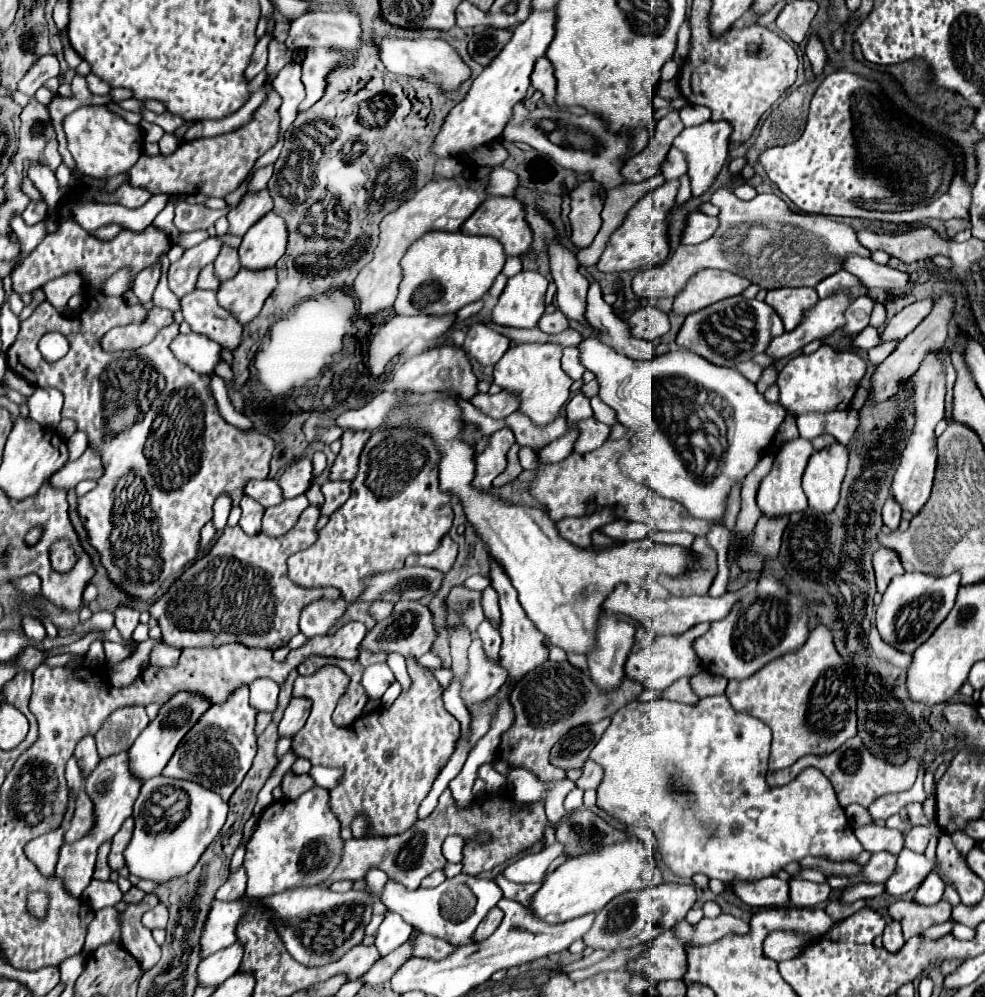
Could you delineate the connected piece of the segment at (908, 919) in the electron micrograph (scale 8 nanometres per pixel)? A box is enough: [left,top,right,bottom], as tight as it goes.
[889,899,951,939]

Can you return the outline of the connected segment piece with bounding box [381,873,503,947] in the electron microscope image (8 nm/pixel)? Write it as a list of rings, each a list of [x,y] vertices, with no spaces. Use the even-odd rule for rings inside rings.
[[[461,873],[451,879],[445,879],[441,885],[433,889],[415,889],[415,891],[407,891],[403,885],[395,881],[387,881],[381,901],[385,903],[389,911],[399,913],[415,929],[421,929],[423,933],[445,939],[453,947],[463,947],[463,945],[475,943],[473,933],[479,925],[478,920],[483,920],[501,897],[503,893],[493,883],[493,879],[481,879],[477,875]]]

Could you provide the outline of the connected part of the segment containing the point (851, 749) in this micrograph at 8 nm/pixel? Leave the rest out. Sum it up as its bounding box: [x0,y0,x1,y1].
[767,737,917,807]

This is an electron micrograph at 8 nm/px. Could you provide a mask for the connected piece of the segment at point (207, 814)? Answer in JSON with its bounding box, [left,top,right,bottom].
[125,775,227,883]

